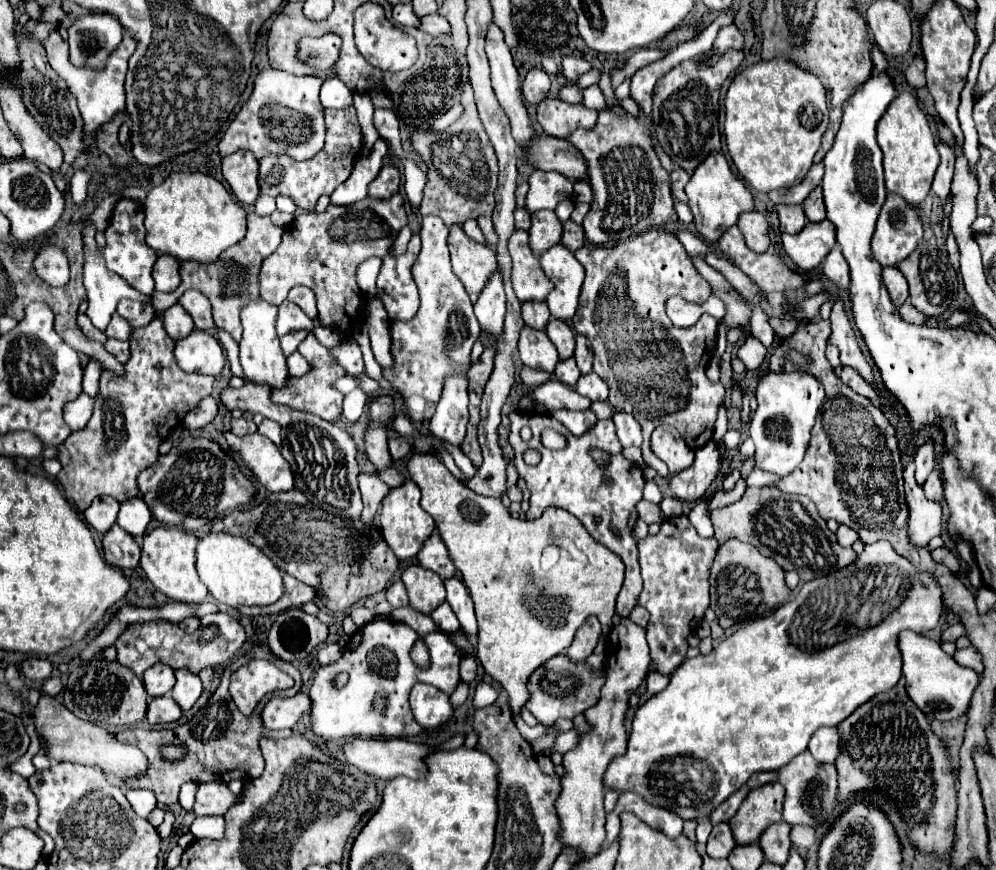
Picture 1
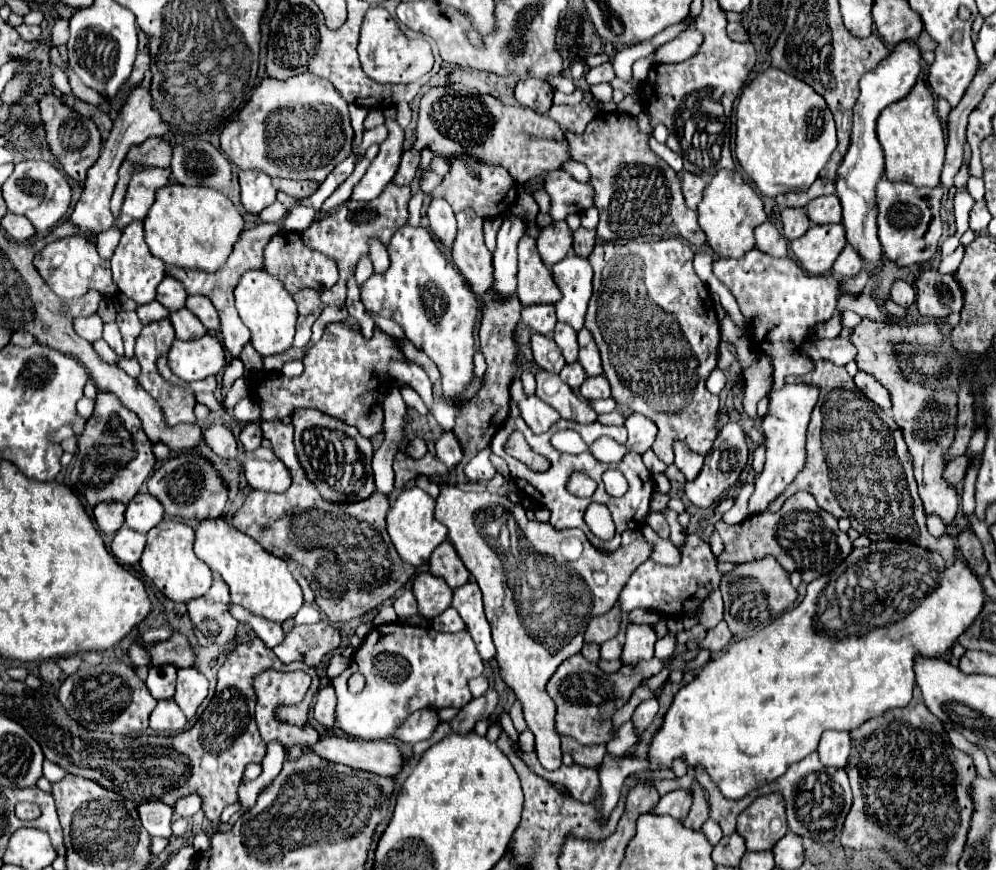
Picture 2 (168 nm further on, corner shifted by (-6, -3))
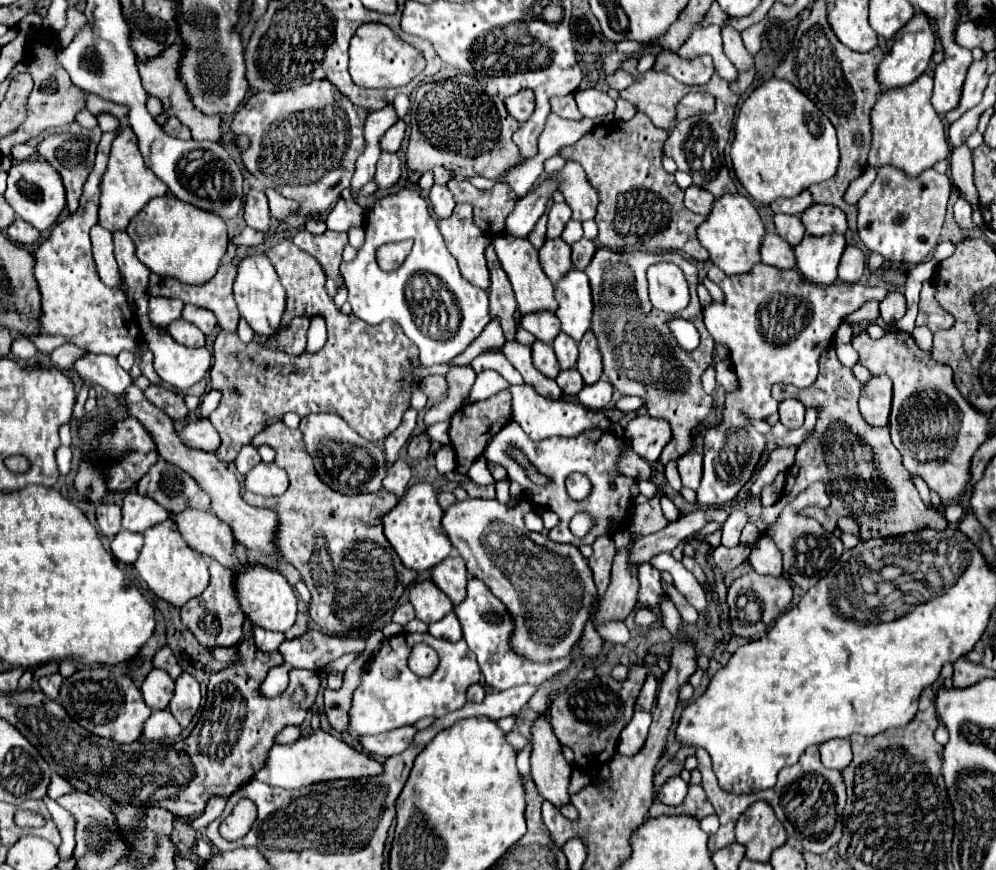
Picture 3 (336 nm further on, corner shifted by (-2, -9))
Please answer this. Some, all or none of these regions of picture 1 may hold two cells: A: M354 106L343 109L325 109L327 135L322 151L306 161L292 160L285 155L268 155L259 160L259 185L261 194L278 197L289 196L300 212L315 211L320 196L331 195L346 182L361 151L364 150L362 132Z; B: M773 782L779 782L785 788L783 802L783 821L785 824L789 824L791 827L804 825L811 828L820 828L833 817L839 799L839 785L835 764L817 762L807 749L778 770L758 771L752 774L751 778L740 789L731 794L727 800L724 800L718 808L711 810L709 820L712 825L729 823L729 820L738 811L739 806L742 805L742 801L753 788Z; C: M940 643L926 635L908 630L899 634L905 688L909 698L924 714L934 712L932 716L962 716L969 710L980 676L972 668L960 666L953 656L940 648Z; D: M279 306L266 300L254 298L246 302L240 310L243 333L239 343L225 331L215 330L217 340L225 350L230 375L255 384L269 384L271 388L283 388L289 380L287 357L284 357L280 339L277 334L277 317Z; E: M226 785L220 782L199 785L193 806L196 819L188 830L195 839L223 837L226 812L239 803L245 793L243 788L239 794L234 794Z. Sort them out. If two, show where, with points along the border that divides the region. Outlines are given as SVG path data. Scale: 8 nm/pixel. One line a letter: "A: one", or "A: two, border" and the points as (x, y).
A: one
B: one
C: one
D: two, border (239, 343), (238, 359), (247, 380)
E: two, border (196, 817), (198, 815), (221, 815), (224, 817)

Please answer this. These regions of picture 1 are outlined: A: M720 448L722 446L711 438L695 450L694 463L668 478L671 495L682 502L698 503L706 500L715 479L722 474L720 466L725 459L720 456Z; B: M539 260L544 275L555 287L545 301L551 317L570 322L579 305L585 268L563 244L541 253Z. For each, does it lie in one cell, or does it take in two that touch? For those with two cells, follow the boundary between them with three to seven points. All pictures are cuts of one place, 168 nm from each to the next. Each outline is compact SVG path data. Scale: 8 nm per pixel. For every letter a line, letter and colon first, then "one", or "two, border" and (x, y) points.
A: one
B: one

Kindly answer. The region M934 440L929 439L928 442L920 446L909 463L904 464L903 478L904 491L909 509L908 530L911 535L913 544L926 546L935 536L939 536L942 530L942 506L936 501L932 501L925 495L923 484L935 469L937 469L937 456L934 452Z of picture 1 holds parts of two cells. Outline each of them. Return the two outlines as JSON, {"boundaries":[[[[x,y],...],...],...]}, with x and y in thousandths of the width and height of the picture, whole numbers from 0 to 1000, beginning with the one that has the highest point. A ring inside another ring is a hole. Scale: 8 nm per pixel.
{"boundaries":[[[[933,505],[922,515],[921,521],[916,525],[920,534],[919,551],[922,556],[927,557],[933,545],[941,539],[941,524],[938,515],[938,506]]],[[[918,528],[908,533],[908,564],[913,585],[912,609],[917,625],[930,628],[946,609],[946,582],[929,569],[927,557],[919,551]]]]}

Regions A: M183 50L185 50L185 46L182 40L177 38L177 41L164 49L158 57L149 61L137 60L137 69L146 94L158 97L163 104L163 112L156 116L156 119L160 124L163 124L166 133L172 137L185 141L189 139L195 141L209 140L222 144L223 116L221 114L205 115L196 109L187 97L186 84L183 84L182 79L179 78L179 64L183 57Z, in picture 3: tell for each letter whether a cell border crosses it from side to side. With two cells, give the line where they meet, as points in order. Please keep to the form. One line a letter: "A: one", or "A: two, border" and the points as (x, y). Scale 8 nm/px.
A: two, border (165, 125), (164, 123), (171, 116), (175, 116), (188, 128), (192, 138)

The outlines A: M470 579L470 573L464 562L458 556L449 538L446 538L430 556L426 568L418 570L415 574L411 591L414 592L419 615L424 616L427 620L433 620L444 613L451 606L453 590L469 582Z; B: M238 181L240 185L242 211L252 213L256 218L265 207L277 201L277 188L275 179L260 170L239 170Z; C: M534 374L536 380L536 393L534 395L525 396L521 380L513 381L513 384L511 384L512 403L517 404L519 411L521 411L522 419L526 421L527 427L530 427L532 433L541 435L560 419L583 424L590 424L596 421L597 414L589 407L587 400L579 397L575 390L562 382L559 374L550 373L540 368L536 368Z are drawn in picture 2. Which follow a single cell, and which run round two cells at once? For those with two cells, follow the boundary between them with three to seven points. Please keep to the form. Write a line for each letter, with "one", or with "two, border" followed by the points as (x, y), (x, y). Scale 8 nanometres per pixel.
A: two, border (425, 568), (439, 576), (453, 589)
B: one
C: two, border (535, 394), (547, 402), (561, 418)

